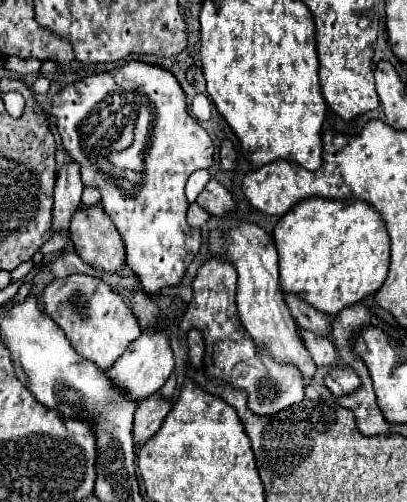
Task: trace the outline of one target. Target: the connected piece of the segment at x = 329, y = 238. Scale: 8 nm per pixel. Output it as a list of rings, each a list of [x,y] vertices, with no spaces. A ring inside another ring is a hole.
[[[304,199],[294,205],[274,227],[274,243],[280,257],[280,289],[294,293],[314,309],[326,315],[338,315],[342,309],[376,293],[390,265],[390,239],[382,217],[364,201],[338,201],[338,199]]]

